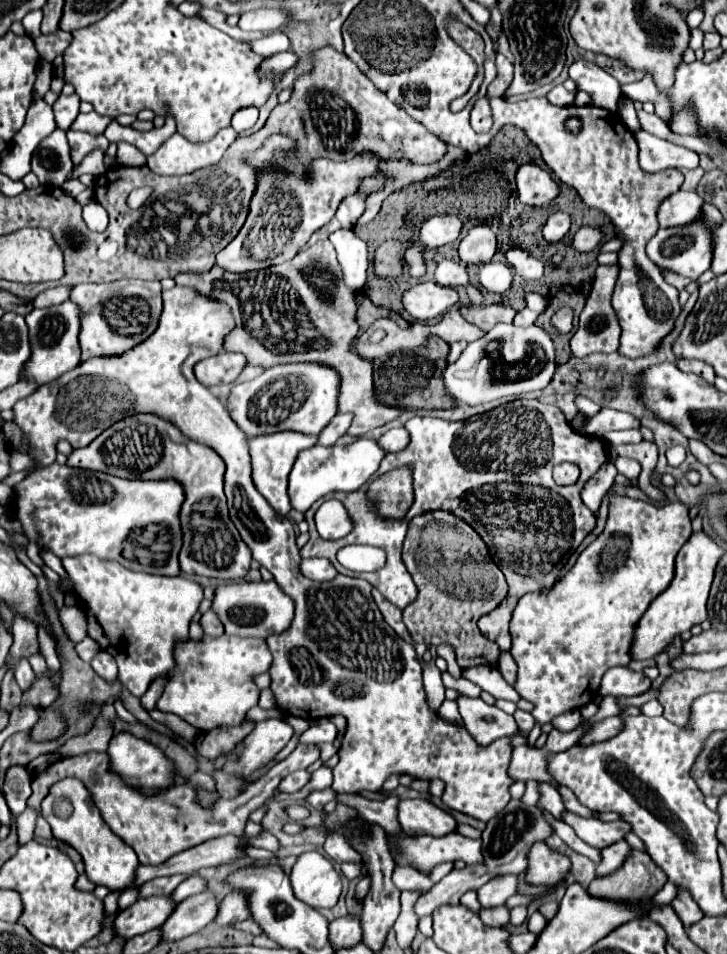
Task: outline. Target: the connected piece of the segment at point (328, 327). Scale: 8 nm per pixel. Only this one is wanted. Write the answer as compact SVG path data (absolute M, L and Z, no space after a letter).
M328 239L302 249L294 259L276 267L248 271L248 273L228 273L228 271L222 271L220 267L212 267L208 273L180 273L176 275L176 285L192 287L194 291L200 291L200 295L208 299L228 303L234 315L236 327L224 337L224 351L246 355L248 365L258 365L262 369L268 369L282 363L324 363L326 367L332 367L340 375L338 413L354 415L348 435L364 437L368 431L390 423L402 413L400 409L380 405L374 399L372 363L352 351L352 345L358 333L358 323L354 321L354 315L356 315L354 291L344 285L342 269L336 261L336 251Z

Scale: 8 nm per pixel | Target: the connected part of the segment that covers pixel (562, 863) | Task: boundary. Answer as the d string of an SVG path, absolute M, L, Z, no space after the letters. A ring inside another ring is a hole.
M536 841L528 851L528 867L524 881L528 885L558 885L570 873L570 859L548 847L546 841Z

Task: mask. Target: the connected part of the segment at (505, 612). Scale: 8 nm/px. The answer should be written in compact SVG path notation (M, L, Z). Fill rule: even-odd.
M516 399L512 403L506 403L506 405L500 405L492 411L486 411L482 415L474 415L466 421L458 421L458 423L448 423L448 421L442 421L442 419L436 419L436 417L412 417L406 421L406 431L410 433L410 443L404 451L398 451L398 453L392 453L392 455L386 455L380 463L380 469L374 477L390 471L390 469L396 469L396 467L402 467L402 465L412 465L414 467L414 503L410 507L410 511L406 513L404 519L380 519L376 517L374 511L370 511L366 507L366 499L364 499L364 491L366 487L360 487L360 491L354 491L352 495L344 493L344 491L336 491L332 493L334 499L342 501L350 519L352 519L352 531L338 539L338 541L328 541L328 539L322 539L314 527L314 513L316 509L324 503L324 499L316 501L306 513L306 521L310 525L310 541L300 549L302 557L308 559L308 557L326 557L328 561L332 561L332 565L338 569L338 573L342 575L354 575L354 577L362 577L366 579L372 587L376 587L390 603L394 603L396 607L404 609L408 603L412 603L412 599L416 597L416 585L410 577L410 573L406 571L404 563L402 563L402 541L404 541L404 535L406 535L406 527L408 523L416 517L416 515L422 515L422 513L428 513L428 511L436 511L436 509L442 509L442 511L448 511L460 519L466 519L466 523L484 539L492 559L496 559L500 571L504 573L506 581L508 581L508 595L504 599L504 603L500 603L500 607L496 607L494 611L490 611L488 615L482 615L480 621L478 621L478 627L482 631L482 635L486 635L488 639L496 641L500 649L510 649L510 631L508 631L508 623L510 623L510 615L512 615L512 609L516 607L518 599L528 593L528 591L540 591L540 589L548 589L552 587L552 583L556 581L558 577L558 571L560 567L568 561L568 557L578 549L578 545L582 543L582 539L594 529L596 525L596 517L594 513L582 505L580 501L580 491L582 487L586 485L586 481L590 479L590 475L594 475L601 465L607 460L607 454L605 450L605 444L602 440L596 437L590 437L588 441L585 441L584 434L573 434L576 432L573 427L566 420L565 416L560 422L560 409L555 405L540 403L538 399ZM562 461L572 461L576 463L578 467L584 463L582 467L582 475L580 479L574 483L574 485L568 485L568 487L558 487L552 479L552 467L556 463L562 463ZM510 481L516 481L516 483L526 483L526 489L522 491L514 491L514 487L506 487L506 493L512 495L508 499L502 499L502 487L478 487L478 485L492 485L492 483L510 483ZM350 543L364 543L364 545L374 545L374 547L380 547L386 551L386 565L384 569L378 569L374 573L350 573L348 569L344 569L338 561L336 561L336 553L338 549L342 549L344 545L350 545Z

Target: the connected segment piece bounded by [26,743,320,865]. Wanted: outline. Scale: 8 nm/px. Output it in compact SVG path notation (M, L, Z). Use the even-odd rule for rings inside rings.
M298 745L286 759L282 759L280 763L276 763L264 777L260 777L258 781L250 783L248 789L238 795L236 799L222 799L218 795L216 803L210 807L202 807L196 799L196 787L204 787L210 793L218 793L214 779L206 773L196 771L188 781L184 781L182 785L174 785L168 791L162 791L158 795L152 797L144 797L142 793L138 793L136 789L130 789L128 785L124 785L118 775L114 775L108 769L108 755L106 753L84 753L78 757L70 757L52 763L44 772L34 773L32 777L31 788L32 794L28 797L26 807L36 809L38 819L36 819L36 829L34 829L34 837L52 837L48 823L44 821L41 814L41 802L49 792L50 787L65 777L76 777L82 783L86 783L94 805L100 809L100 813L106 817L106 823L112 827L112 831L116 835L120 835L138 855L142 865L158 865L164 863L166 859L170 859L172 855L186 851L194 845L200 845L208 839L220 837L220 835L242 835L248 815L254 811L254 807L262 807L266 805L268 799L274 797L274 791L278 787L278 783L282 781L282 777L286 777L288 773L294 773L298 769L306 769L308 765L312 765L314 761L318 761L320 751L316 749L316 745Z

